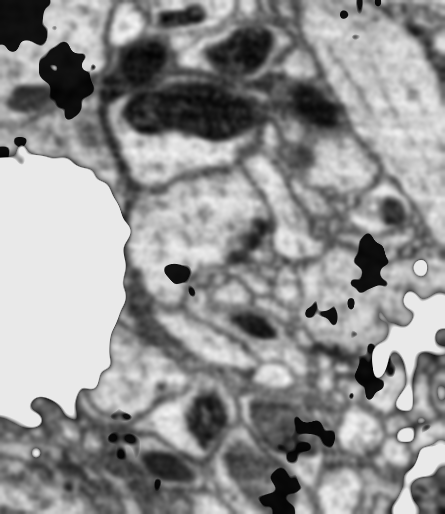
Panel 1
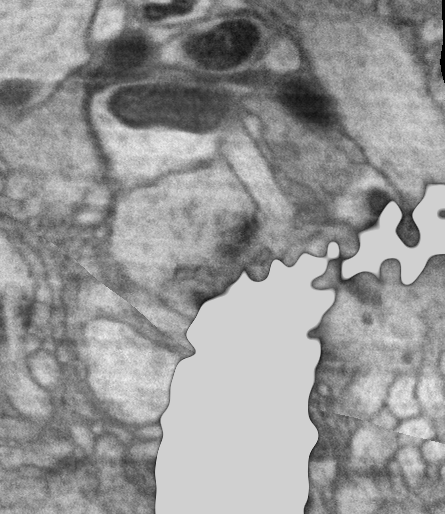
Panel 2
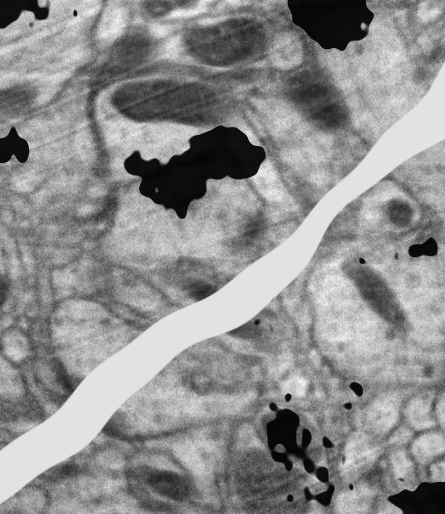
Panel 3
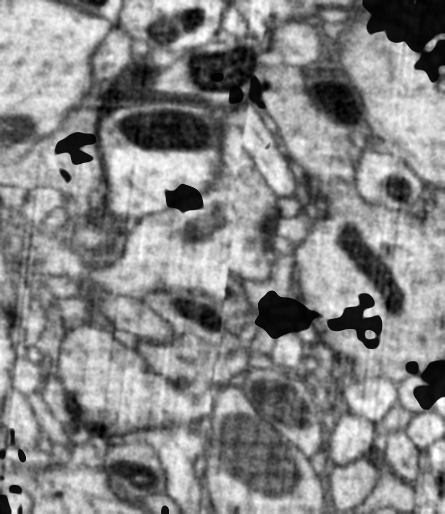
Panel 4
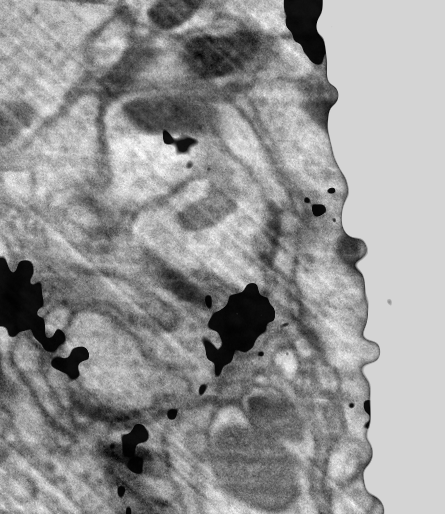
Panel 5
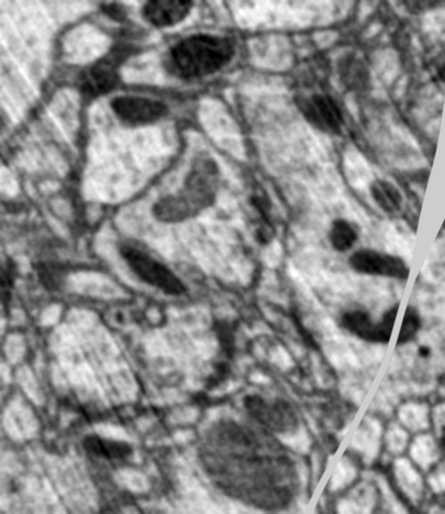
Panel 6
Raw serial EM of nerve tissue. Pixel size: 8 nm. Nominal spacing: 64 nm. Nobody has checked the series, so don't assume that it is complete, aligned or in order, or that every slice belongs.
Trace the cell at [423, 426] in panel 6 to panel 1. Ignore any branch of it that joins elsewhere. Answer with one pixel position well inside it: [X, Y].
[419, 408]

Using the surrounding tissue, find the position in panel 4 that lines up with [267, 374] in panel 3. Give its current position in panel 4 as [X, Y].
[255, 341]

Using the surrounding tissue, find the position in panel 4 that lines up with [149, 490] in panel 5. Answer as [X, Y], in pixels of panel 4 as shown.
[146, 506]

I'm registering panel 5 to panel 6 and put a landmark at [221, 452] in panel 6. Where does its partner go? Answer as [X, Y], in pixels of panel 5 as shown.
[227, 454]

